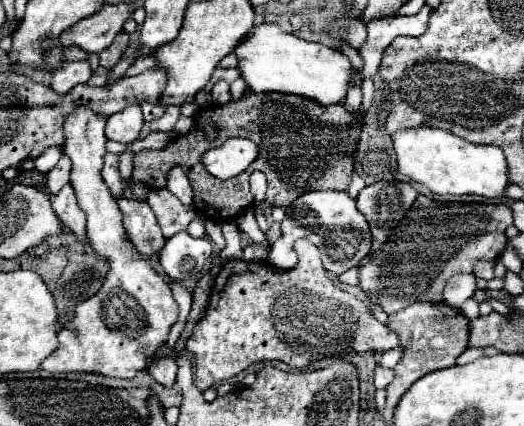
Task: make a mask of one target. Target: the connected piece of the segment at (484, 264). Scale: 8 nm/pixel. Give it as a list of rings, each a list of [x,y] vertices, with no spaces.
[[[479,261],[479,263],[475,265],[473,273],[486,281],[493,279],[493,261]]]

